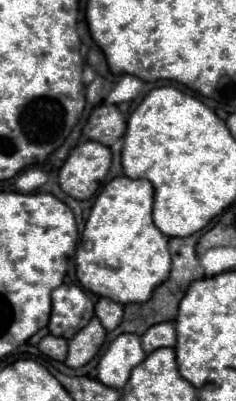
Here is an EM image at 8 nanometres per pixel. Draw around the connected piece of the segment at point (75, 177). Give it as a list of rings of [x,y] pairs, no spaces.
[[[94,140],[80,142],[58,172],[60,188],[76,200],[88,200],[102,186],[110,160],[110,148]]]

